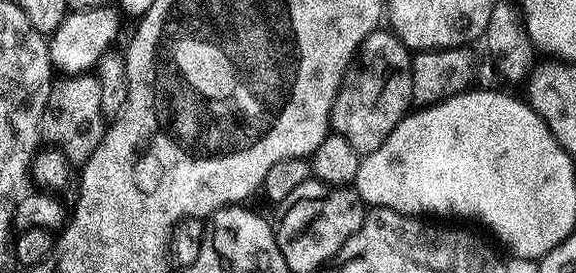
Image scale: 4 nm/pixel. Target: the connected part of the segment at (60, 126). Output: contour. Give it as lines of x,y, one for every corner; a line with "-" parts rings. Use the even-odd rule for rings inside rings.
97,74
72,75
51,82
48,105
42,118
42,139
50,142
47,144
51,148
61,151
71,164
81,165
94,152
96,145
102,143
103,130

